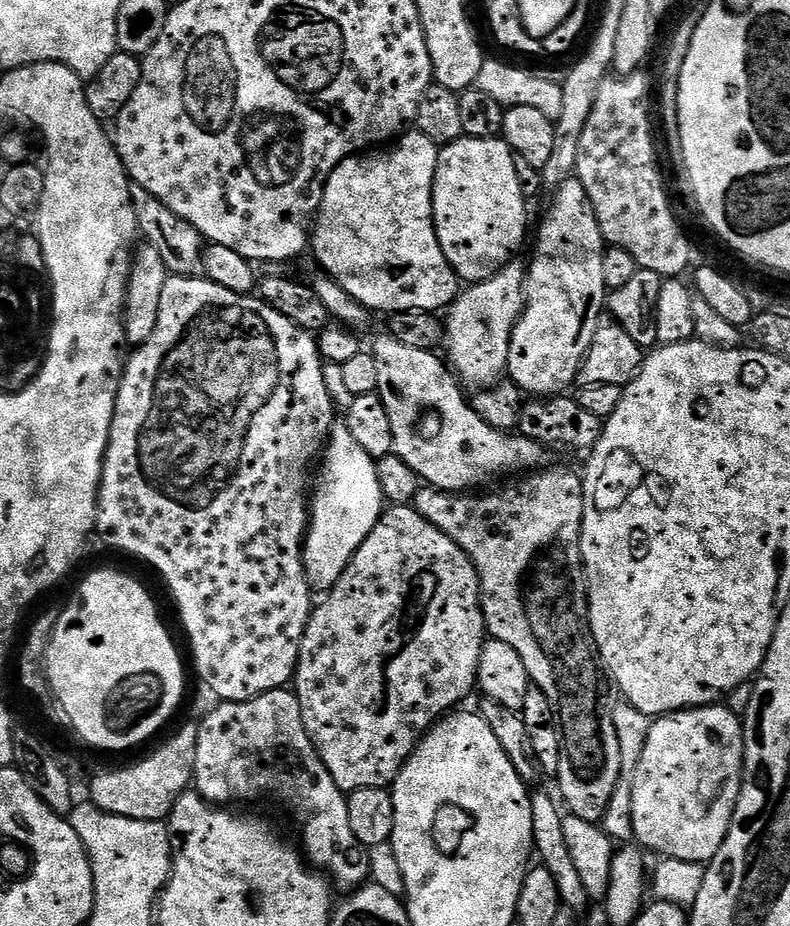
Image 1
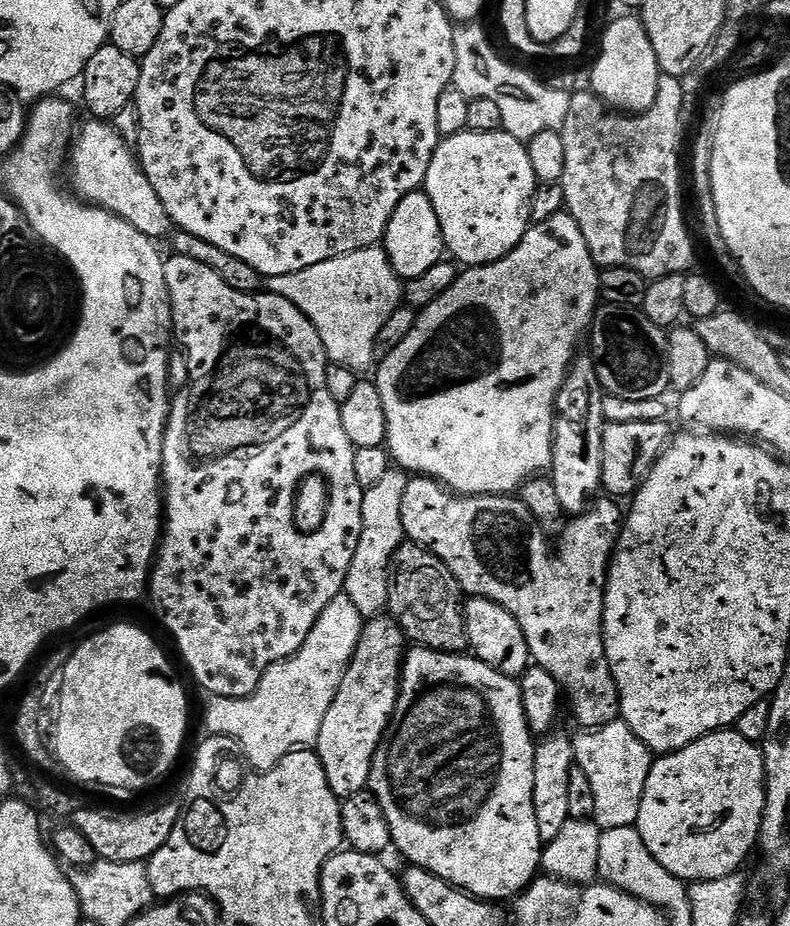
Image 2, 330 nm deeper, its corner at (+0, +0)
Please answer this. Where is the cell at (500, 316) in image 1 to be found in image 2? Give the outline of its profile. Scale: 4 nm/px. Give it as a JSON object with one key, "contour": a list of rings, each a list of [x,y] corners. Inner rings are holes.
{"contour":[[[567,211],[554,214],[554,218],[546,218],[541,224],[532,224],[516,249],[498,262],[461,271],[437,300],[419,309],[410,334],[379,361],[380,373],[374,376],[374,383],[378,394],[382,394],[382,410],[386,410],[386,447],[393,461],[405,472],[437,480],[462,496],[506,496],[523,489],[527,480],[547,473],[552,467],[552,429],[558,419],[560,394],[570,375],[572,361],[578,355],[576,347],[583,336],[585,339],[601,303],[600,274],[601,269],[590,254],[590,246],[586,246],[586,238],[582,238],[578,222]]]}

